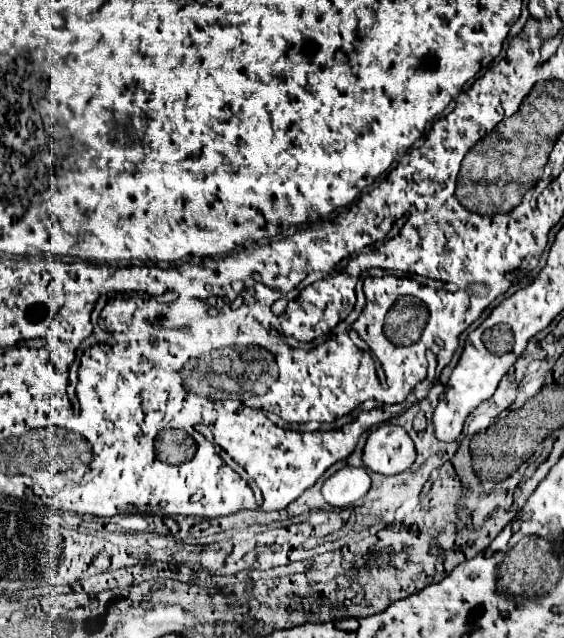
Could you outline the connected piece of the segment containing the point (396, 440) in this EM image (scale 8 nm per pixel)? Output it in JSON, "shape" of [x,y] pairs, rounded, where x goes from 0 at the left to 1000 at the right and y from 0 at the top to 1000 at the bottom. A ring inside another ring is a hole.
{"shape":[[[691,663],[660,676],[642,707],[645,732],[674,745],[702,745],[720,738],[734,726],[734,716],[738,707],[723,679]]]}

